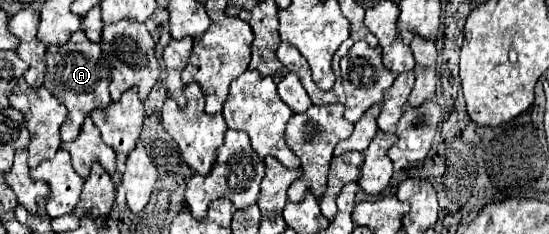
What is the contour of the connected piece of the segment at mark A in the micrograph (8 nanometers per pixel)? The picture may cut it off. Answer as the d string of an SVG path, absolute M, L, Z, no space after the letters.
M76 31L72 39L66 43L66 47L48 47L46 55L46 79L44 87L56 95L60 103L66 105L68 117L62 123L62 141L74 141L80 135L84 117L90 115L94 109L106 109L112 105L108 85L110 85L110 67L102 59L100 45L92 43L82 31Z

